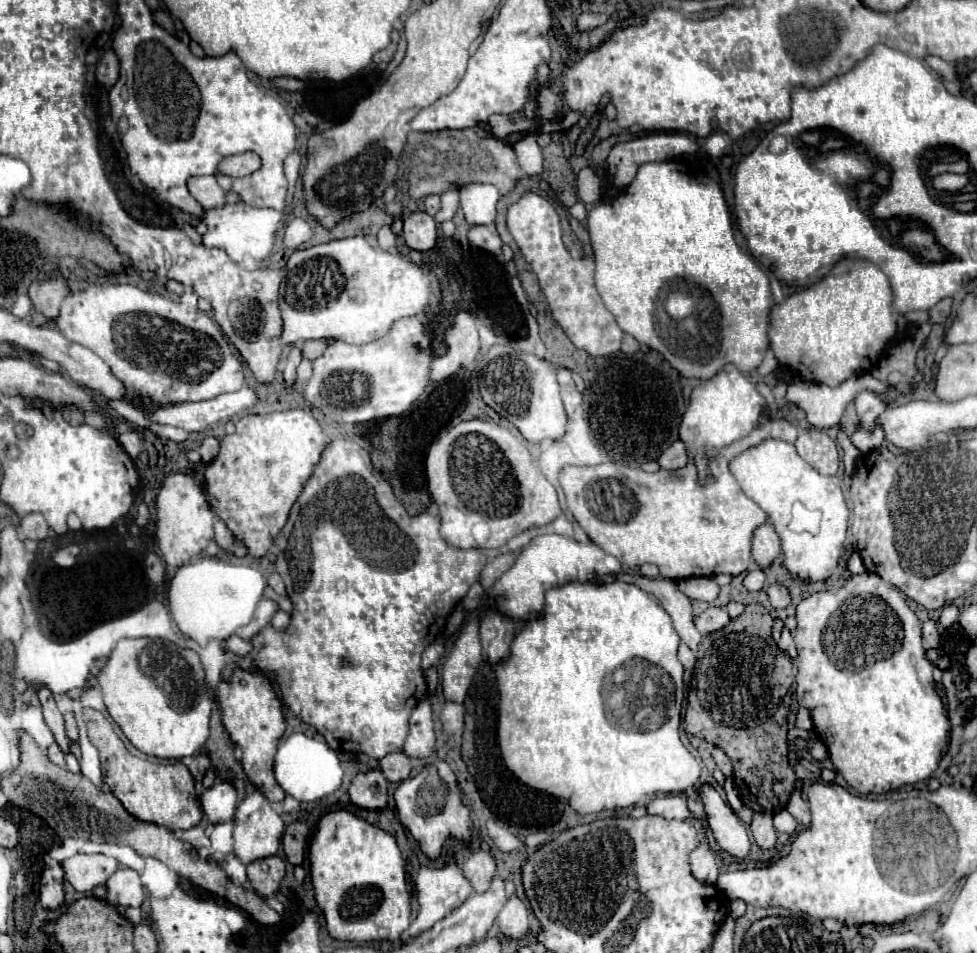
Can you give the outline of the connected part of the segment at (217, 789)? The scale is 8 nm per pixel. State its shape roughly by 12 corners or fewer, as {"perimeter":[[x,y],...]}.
{"perimeter":[[218,782],[204,790],[200,804],[212,824],[234,818],[236,788]]}

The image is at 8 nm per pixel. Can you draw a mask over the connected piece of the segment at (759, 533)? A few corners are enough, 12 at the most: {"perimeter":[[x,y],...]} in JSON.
{"perimeter":[[766,522],[754,532],[752,556],[768,568],[780,554],[780,536]]}

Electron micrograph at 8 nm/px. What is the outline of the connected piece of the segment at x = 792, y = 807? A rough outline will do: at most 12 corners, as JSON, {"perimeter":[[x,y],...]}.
{"perimeter":[[800,796],[790,798],[786,810],[810,826],[810,808]]}

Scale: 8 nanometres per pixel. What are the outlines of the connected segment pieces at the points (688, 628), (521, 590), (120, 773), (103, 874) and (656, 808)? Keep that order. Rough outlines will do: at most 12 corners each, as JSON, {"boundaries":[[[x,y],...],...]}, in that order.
{"boundaries":[[[618,574],[656,596],[670,614],[674,628],[692,652],[702,634],[696,630],[690,598],[676,580],[650,580]],[[560,534],[524,546],[488,594],[516,620],[544,612],[544,592],[600,582],[620,562]],[[84,708],[104,784],[134,818],[188,830],[202,820],[182,762],[132,756]],[[104,854],[62,862],[76,892],[104,884],[120,864]],[[678,794],[656,796],[648,814],[668,820],[688,820],[690,808]]]}

